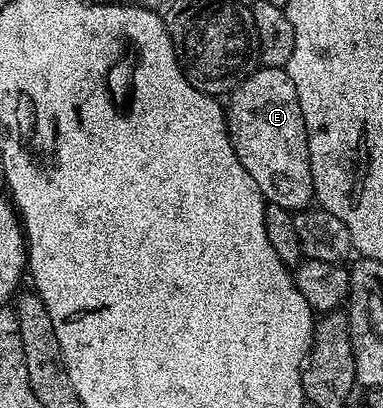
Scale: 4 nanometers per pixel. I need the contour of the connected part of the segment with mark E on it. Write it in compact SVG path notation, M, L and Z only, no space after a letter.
M256 67L255 71L230 93L225 111L227 132L231 136L233 150L241 166L249 170L249 178L257 182L257 190L261 190L264 201L287 208L292 214L308 207L315 200L315 187L307 149L307 127L301 114L301 102L297 98L297 86L293 86L293 78L289 78L286 68Z

